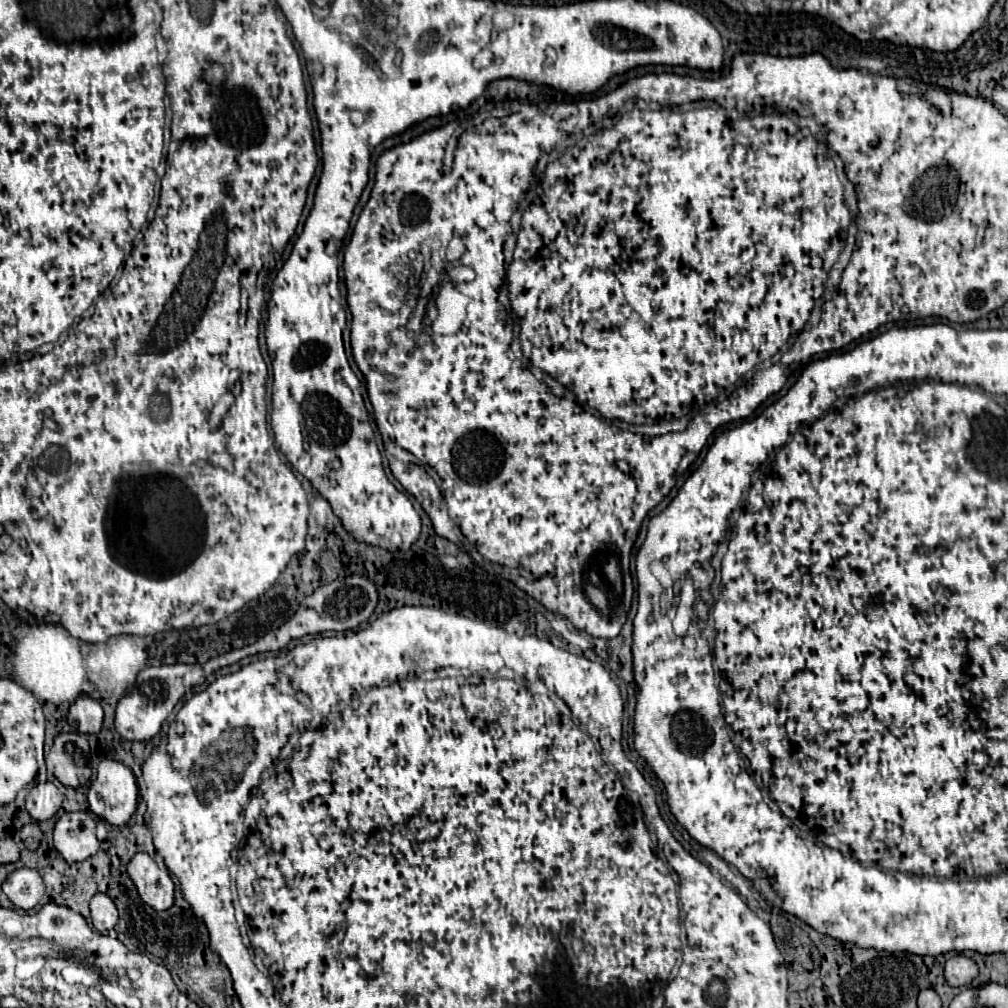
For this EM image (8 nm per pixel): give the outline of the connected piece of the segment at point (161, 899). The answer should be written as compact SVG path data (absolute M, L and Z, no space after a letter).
M136 853L126 865L140 899L156 911L170 909L174 903L174 883L166 869L160 869L148 853Z

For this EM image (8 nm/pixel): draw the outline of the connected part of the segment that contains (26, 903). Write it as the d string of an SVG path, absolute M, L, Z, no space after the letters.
M16 869L6 877L2 891L18 909L28 911L42 899L44 881L36 869Z

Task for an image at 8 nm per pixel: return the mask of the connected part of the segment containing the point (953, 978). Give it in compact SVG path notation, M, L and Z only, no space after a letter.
M954 955L946 961L944 975L946 975L948 985L964 987L964 985L970 985L972 979L978 977L978 965L964 955Z

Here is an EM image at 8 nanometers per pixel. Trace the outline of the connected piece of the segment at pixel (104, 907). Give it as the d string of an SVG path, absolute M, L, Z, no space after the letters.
M96 893L92 897L90 911L92 911L92 923L100 933L110 931L118 923L118 909L106 893Z

